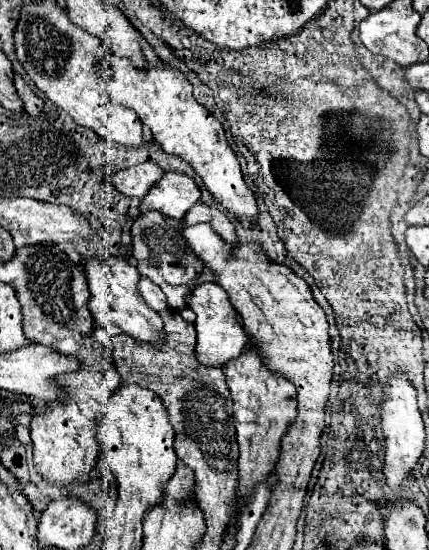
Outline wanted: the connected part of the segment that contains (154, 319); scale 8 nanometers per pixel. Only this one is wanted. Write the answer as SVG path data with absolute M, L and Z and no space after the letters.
M97 257L93 259L85 259L83 261L83 271L89 283L89 311L93 315L93 319L99 325L117 325L121 327L127 335L131 335L137 341L147 341L147 343L155 343L157 339L161 339L161 317L157 311L153 311L145 299L141 297L139 289L137 289L137 281L139 281L139 271L135 271L133 265L129 265L125 259L121 257L111 257L105 261L99 261Z

